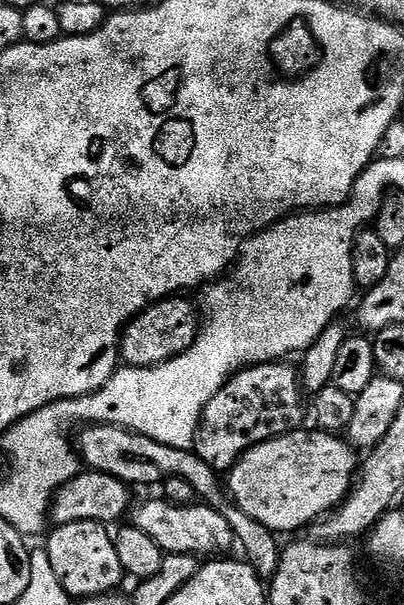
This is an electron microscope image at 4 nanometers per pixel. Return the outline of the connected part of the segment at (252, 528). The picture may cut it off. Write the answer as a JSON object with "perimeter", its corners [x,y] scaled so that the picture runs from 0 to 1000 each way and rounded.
{"perimeter":[[[235,699],[198,707],[200,721],[188,721],[186,744],[208,770],[223,779],[275,782],[275,788],[295,788],[307,798],[406,800],[421,788],[446,788],[468,797],[483,808],[490,826],[512,838],[530,838],[552,855],[562,855],[562,868],[577,878],[577,889],[606,909],[604,922],[649,959],[673,959],[681,940],[696,926],[698,899],[686,899],[688,886],[663,878],[631,855],[601,848],[592,835],[567,823],[552,803],[550,787],[502,755],[463,742],[433,742],[423,736],[403,736],[394,729],[374,729],[374,722],[317,712],[309,706],[280,706],[270,699]]]}

